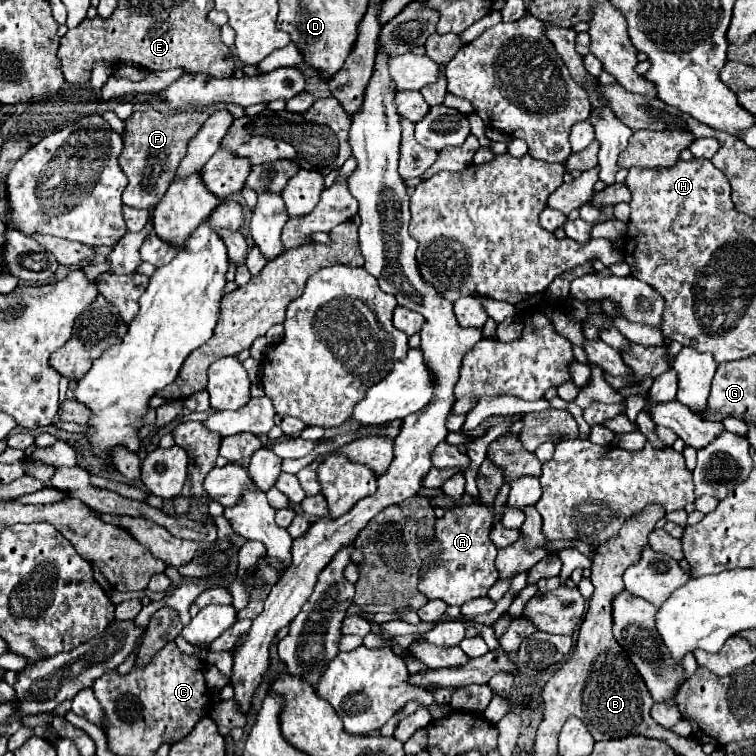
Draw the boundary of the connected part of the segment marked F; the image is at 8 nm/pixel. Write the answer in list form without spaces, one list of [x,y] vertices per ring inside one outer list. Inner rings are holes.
[[[152,108],[132,114],[126,122],[124,150],[120,154],[120,166],[130,180],[122,194],[126,206],[150,210],[162,200],[176,176],[182,156],[186,156],[188,142],[196,136],[206,118],[208,114],[166,114]]]

